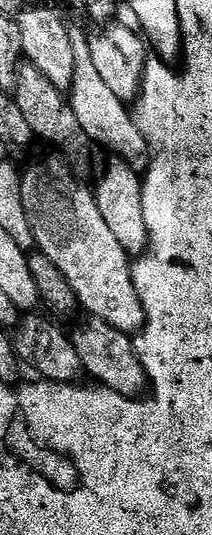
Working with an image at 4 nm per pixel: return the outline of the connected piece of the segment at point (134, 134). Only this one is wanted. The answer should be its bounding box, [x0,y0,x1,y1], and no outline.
[69,28,151,166]

